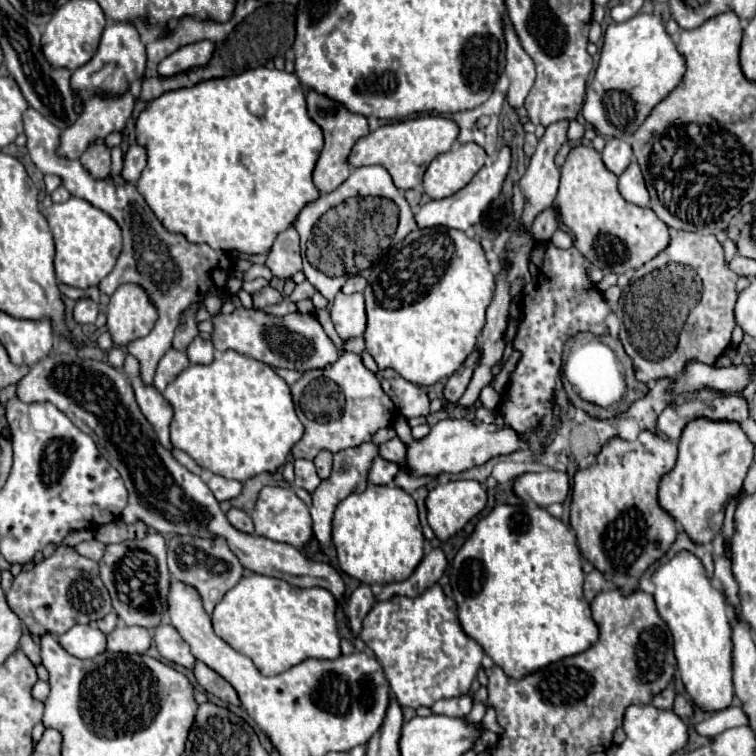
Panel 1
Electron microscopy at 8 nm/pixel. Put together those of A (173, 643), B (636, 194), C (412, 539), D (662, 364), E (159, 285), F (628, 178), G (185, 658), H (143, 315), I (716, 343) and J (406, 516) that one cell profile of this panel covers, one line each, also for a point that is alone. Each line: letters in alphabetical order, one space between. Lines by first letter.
A G
B F
C J
D I
E
H

